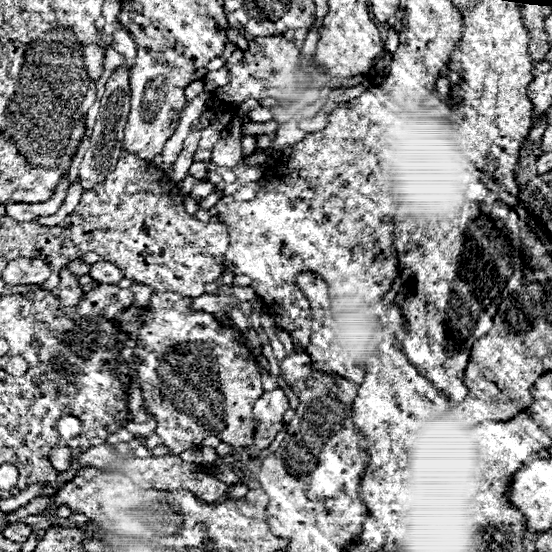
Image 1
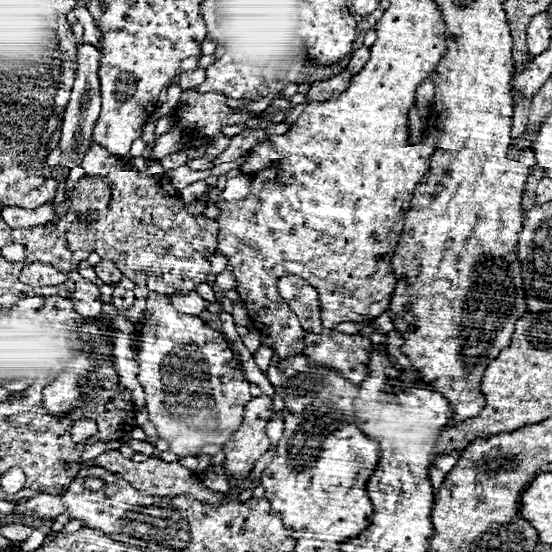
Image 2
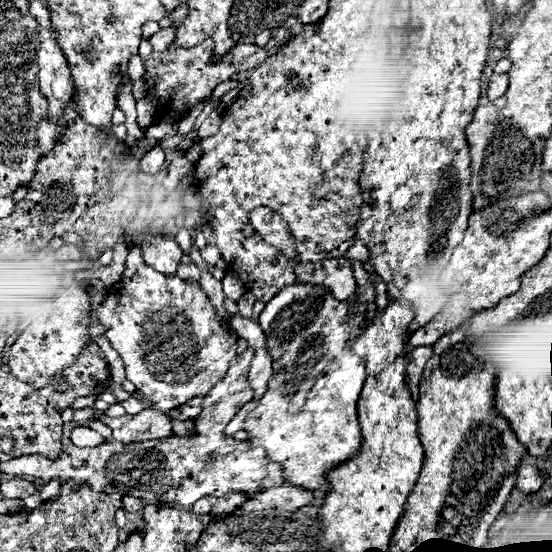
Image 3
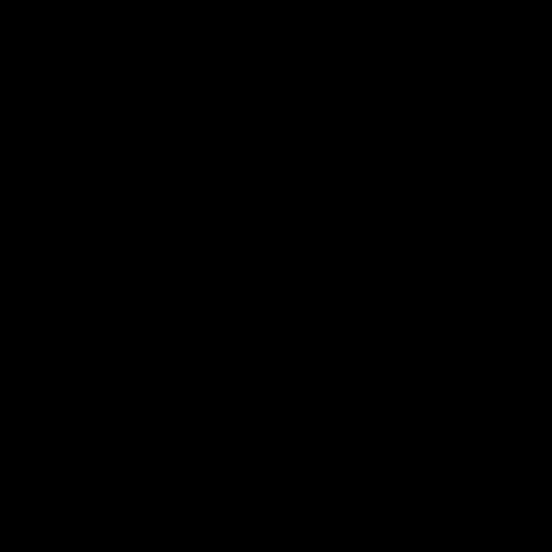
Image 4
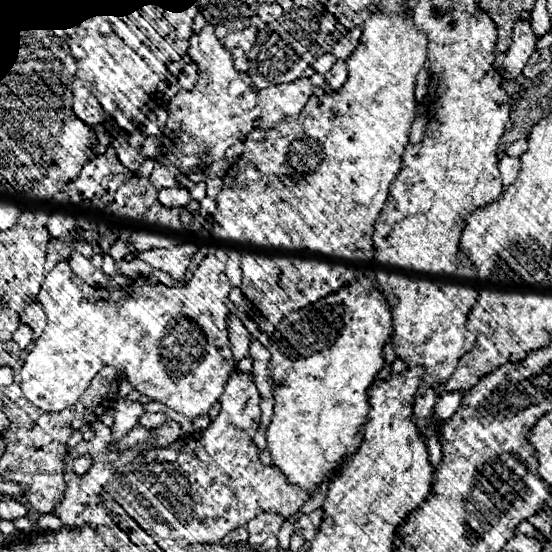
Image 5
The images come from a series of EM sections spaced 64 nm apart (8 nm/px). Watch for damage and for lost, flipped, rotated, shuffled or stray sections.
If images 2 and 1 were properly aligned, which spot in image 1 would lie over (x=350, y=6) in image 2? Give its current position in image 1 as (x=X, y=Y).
(x=372, y=12)

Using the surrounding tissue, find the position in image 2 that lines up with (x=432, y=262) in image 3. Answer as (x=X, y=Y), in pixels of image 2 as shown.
(x=473, y=362)

